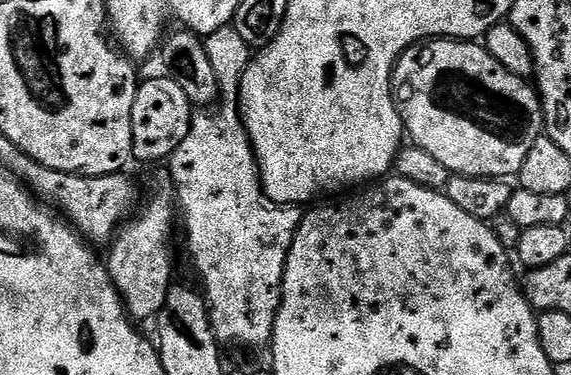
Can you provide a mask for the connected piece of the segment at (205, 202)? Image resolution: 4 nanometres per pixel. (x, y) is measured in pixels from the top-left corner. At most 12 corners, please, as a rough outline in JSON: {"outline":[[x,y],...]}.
{"outline":[[204,38],[221,113],[167,162],[222,346],[265,345],[302,210],[265,195],[238,109],[251,60]]}

